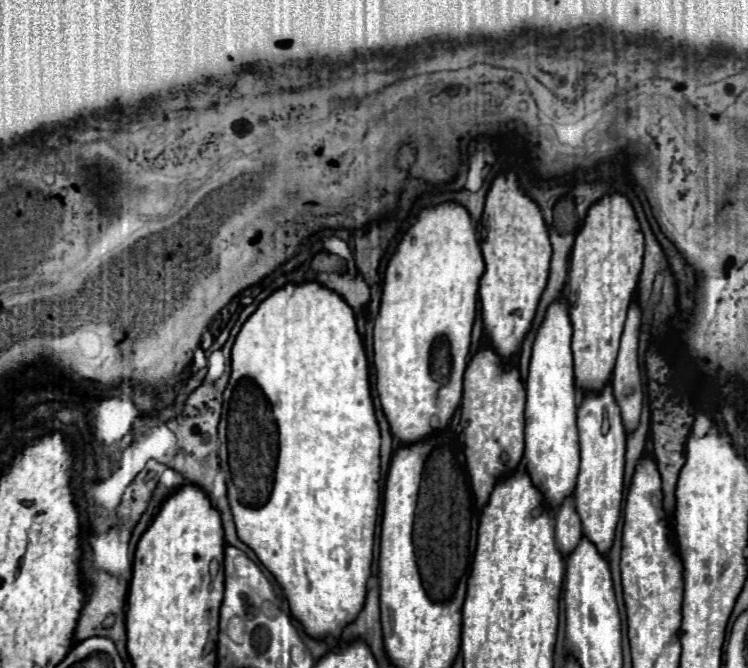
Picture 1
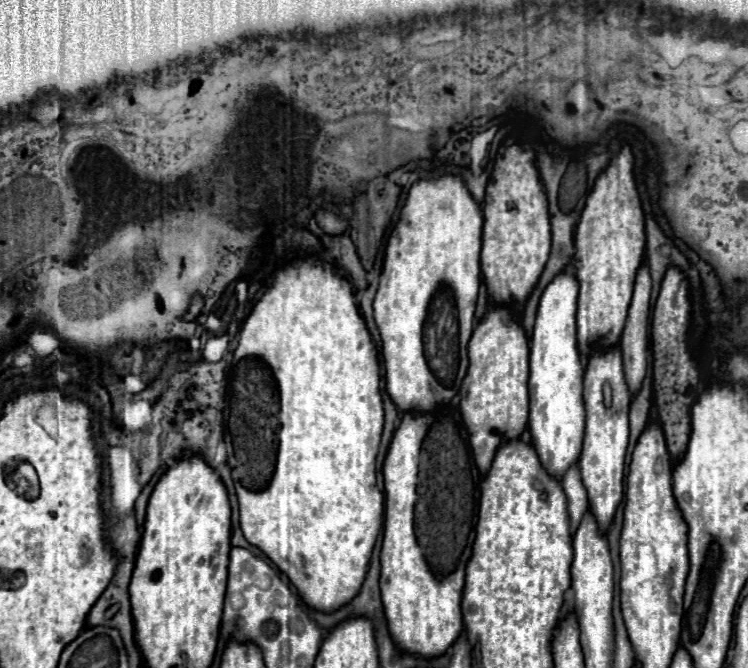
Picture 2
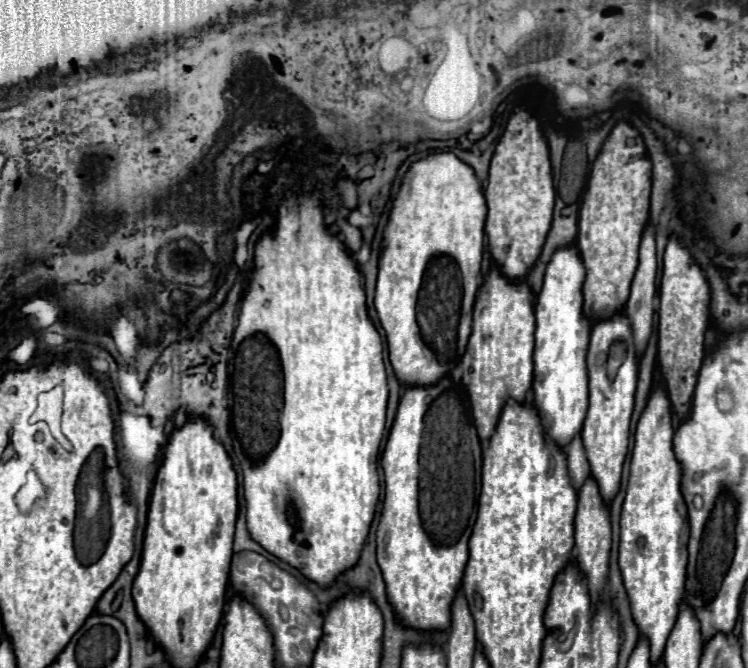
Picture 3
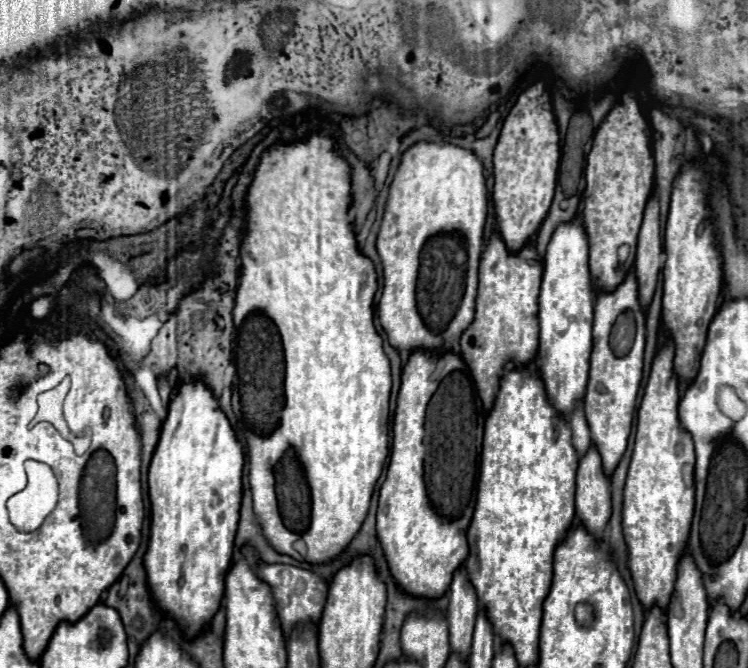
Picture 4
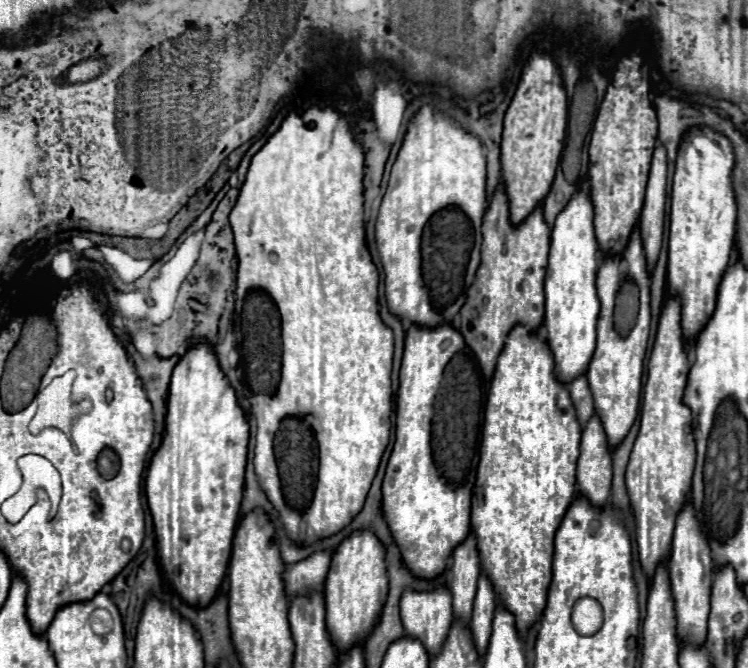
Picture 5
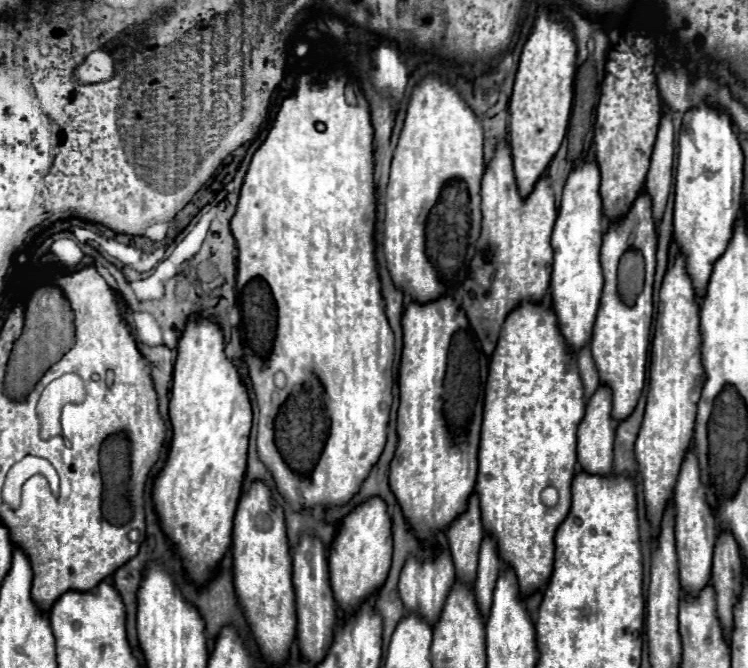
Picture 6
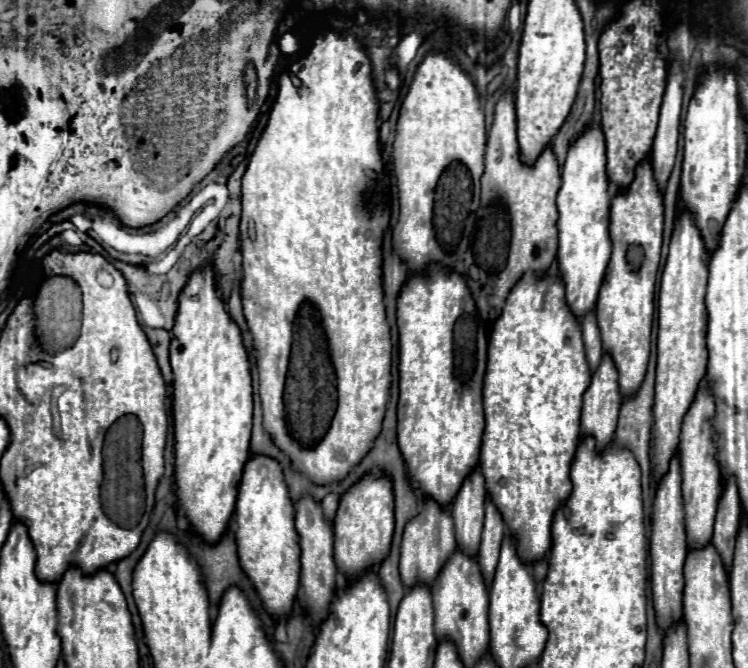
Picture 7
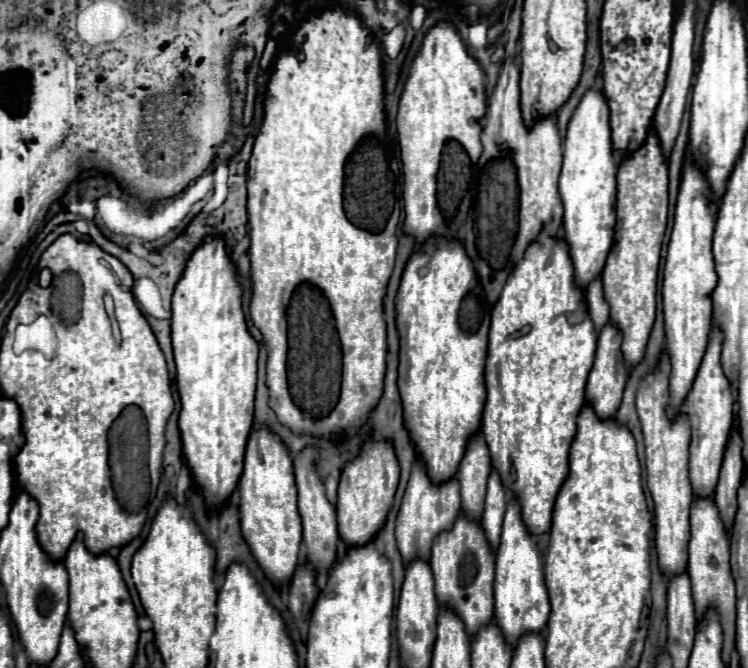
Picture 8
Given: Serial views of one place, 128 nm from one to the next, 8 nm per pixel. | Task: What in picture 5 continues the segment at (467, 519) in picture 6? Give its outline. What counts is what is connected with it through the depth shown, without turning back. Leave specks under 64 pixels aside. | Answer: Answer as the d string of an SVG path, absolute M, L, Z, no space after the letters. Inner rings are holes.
M472 534L454 550L450 576L454 618L458 622L468 624L472 618L472 602L480 578L480 560L476 552L476 540Z

